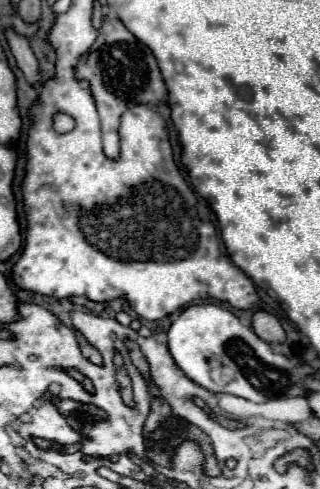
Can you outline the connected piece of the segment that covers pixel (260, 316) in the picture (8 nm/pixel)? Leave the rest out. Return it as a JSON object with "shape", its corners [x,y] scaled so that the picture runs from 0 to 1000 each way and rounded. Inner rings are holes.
{"shape":[[[825,634],[794,638],[794,646],[788,646],[788,675],[819,695],[831,695],[844,703],[875,703],[875,699],[894,695],[894,683],[888,683],[869,650],[850,646],[850,642],[838,642],[838,638],[825,638]]]}

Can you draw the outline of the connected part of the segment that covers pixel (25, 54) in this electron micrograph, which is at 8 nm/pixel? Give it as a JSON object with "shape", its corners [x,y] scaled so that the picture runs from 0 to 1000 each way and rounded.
{"shape":[[[13,57],[13,74],[19,74],[19,82],[25,82],[25,90],[31,90],[31,102],[38,102],[44,119],[50,119],[50,131],[56,131],[56,139],[75,147],[81,164],[88,164],[94,172],[125,168],[119,123],[113,123],[113,115],[106,115],[100,98],[94,98],[94,82],[88,82],[81,74],[69,74],[69,70],[50,70],[38,57]]]}

